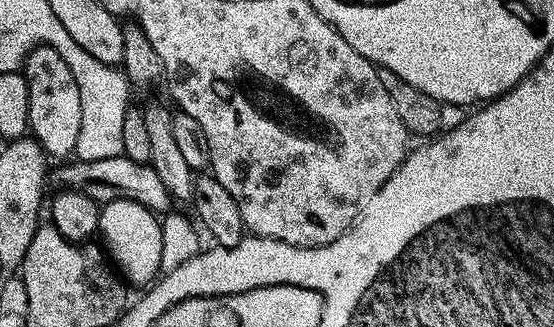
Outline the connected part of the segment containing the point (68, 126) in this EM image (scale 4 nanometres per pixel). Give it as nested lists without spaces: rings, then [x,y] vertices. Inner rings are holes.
[[[38,46],[29,52],[22,65],[29,88],[29,129],[49,155],[73,153],[80,130],[80,94],[75,76],[55,49]]]

